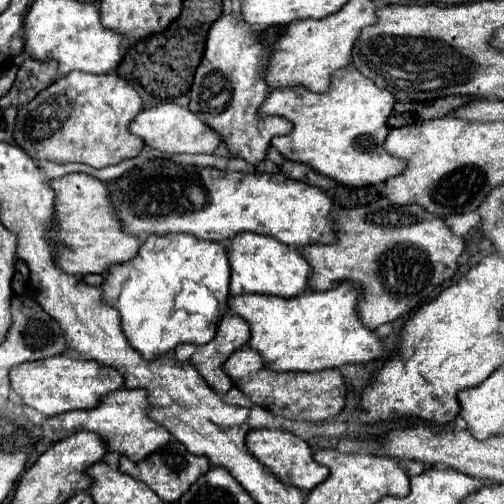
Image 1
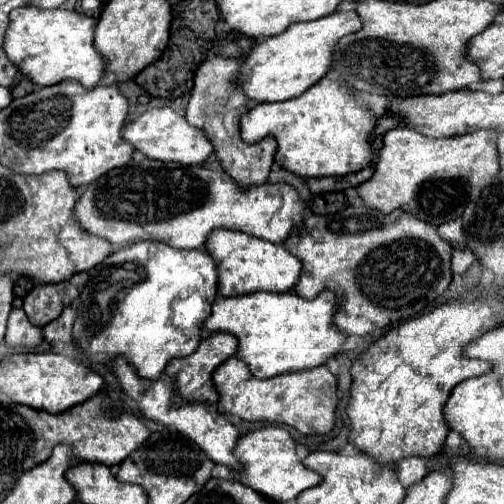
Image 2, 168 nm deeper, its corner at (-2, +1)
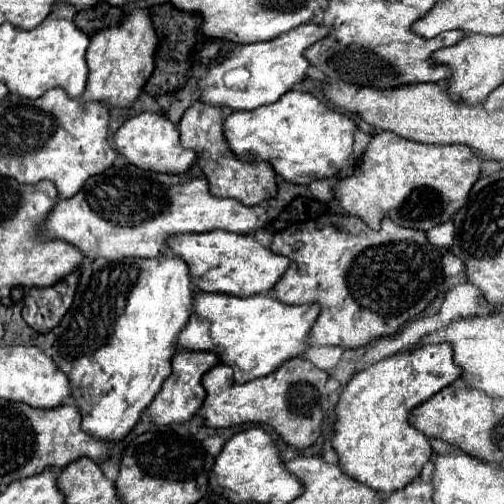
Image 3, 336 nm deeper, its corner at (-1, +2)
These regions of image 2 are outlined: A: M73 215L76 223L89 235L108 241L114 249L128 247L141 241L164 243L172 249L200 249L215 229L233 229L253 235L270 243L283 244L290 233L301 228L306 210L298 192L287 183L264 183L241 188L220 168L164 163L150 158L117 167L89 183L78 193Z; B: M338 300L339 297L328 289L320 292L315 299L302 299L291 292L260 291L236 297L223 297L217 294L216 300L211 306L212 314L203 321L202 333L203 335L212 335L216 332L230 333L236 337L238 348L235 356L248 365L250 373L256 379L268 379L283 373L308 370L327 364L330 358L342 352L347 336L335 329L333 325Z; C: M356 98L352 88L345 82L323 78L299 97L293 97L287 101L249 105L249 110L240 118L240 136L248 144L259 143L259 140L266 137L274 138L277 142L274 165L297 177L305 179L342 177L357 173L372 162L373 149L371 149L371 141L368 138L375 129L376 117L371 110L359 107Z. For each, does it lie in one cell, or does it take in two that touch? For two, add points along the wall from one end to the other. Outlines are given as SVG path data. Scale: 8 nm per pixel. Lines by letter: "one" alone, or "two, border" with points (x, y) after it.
A: one
B: one
C: one

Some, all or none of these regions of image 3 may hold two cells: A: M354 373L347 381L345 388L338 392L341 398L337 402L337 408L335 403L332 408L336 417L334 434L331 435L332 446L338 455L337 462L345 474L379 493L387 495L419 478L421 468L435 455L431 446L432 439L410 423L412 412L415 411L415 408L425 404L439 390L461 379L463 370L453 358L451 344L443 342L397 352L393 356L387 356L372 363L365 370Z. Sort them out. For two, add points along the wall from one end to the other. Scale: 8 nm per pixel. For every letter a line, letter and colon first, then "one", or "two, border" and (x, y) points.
A: one

